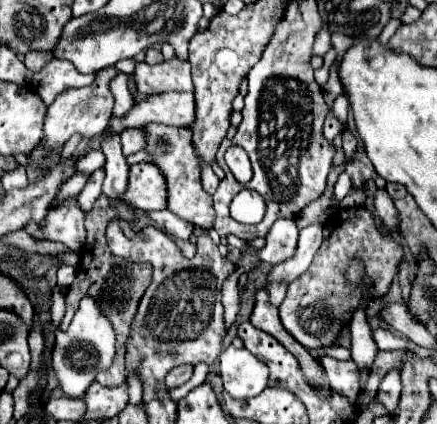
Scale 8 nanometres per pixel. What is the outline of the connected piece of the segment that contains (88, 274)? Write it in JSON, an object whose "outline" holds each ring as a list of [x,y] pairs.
{"outline":[[[102,195],[94,203],[94,207],[86,213],[86,233],[88,233],[88,237],[86,237],[86,243],[80,251],[80,263],[78,263],[78,269],[76,269],[76,279],[66,289],[66,315],[60,323],[60,331],[66,331],[74,313],[76,313],[80,299],[84,299],[84,297],[94,297],[100,311],[110,319],[114,333],[116,333],[116,357],[114,357],[114,363],[108,369],[98,371],[98,375],[96,375],[96,381],[104,387],[118,387],[126,377],[124,375],[124,353],[126,353],[126,339],[128,339],[128,333],[130,333],[130,323],[136,315],[136,309],[138,309],[138,303],[140,303],[144,291],[148,289],[148,285],[152,281],[150,263],[132,263],[132,261],[126,261],[126,259],[112,255],[112,251],[108,249],[106,227],[112,219],[124,215],[122,211],[118,211],[118,213],[116,211],[118,211],[118,207],[110,207],[110,201]]]}

